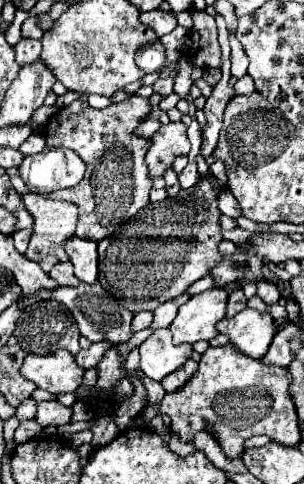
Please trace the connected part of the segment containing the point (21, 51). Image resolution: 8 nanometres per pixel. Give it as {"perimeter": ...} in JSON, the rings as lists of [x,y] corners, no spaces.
{"perimeter":[[[22,40],[16,46],[16,62],[20,66],[34,64],[34,62],[40,60],[40,52],[42,52],[42,42],[40,40]]]}

